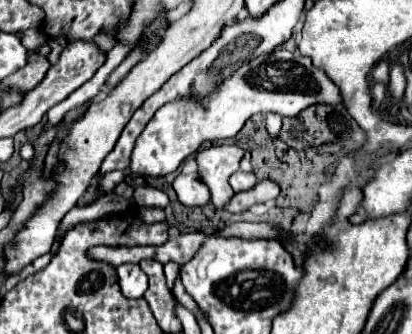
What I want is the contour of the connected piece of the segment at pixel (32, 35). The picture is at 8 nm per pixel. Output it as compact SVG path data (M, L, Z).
M31 28L31 30L23 32L23 36L21 36L21 44L27 46L27 52L29 50L31 52L37 52L39 50L39 44L45 44L45 40L47 40L47 36L45 36L45 32L41 34L39 28Z

